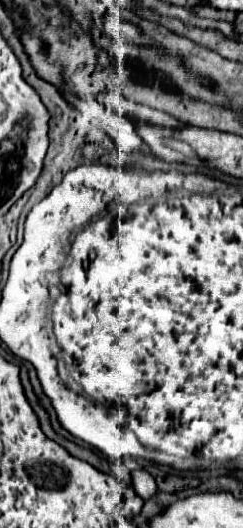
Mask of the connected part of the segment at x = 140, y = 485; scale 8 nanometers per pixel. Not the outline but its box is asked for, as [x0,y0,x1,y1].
[133,470,157,500]

